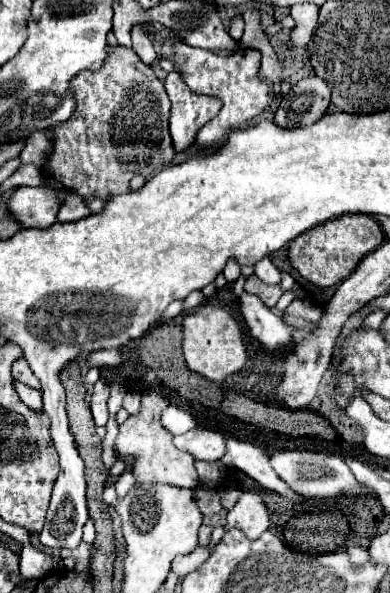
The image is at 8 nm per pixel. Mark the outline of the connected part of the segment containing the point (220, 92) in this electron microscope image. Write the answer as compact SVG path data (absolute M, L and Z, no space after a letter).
M175 36L167 38L163 42L161 50L163 50L163 56L169 58L179 68L179 72L185 78L185 84L189 86L191 92L209 94L209 96L215 96L223 102L221 114L215 116L209 124L205 124L195 138L195 144L201 150L221 144L229 132L247 124L249 120L253 120L255 116L259 116L261 112L265 112L269 108L269 102L273 98L271 86L257 76L259 62L261 62L259 50L249 48L249 50L239 50L229 56L219 56L209 50L199 50L199 48L187 46L181 38L175 38Z

